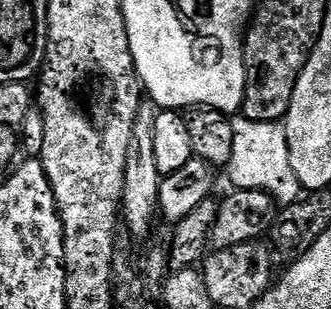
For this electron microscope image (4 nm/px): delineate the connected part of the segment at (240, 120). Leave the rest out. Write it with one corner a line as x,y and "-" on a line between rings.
241,114
235,115
233,122
236,142
232,142
232,158
228,165
233,187
267,192
282,206
298,202
304,189
300,178
296,178
296,170
292,170
285,127
278,122
256,122

